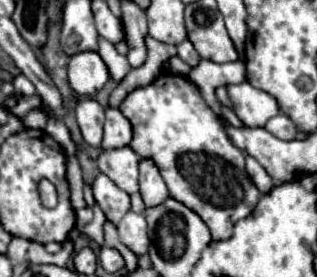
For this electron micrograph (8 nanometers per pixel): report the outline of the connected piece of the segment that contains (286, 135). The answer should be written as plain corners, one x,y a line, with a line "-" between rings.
277,114
273,116
267,124
265,130
269,130
273,136
281,138
281,140
293,140
297,136
297,128
295,124
285,116
285,114

